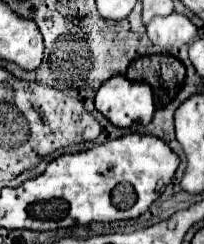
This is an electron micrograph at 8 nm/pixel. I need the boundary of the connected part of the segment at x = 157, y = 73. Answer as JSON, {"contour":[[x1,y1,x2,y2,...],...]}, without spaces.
{"contour":[[148,55,130,63,126,79,152,87,156,107,166,107,184,83,184,65,170,55]]}

